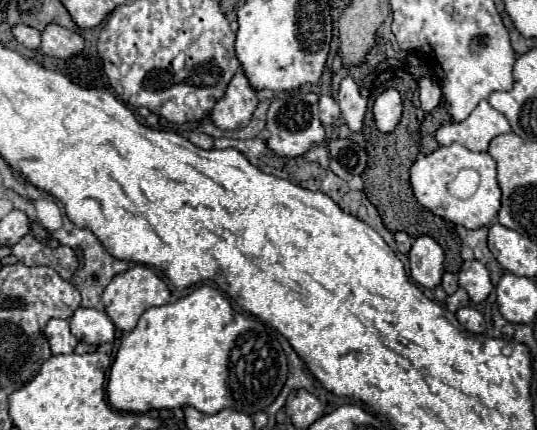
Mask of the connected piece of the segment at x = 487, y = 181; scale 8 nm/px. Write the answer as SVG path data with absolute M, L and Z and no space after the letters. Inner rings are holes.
M451 144L451 146L439 146L435 152L431 152L429 156L421 156L413 162L411 170L409 170L409 178L411 178L411 188L415 198L433 214L461 224L465 228L479 228L479 226L489 226L499 210L499 202L501 202L501 190L497 184L497 170L495 170L495 160L487 154L487 152L471 152L461 144ZM461 168L475 168L481 176L481 182L477 186L477 190L473 192L473 196L461 200L455 198L447 192L447 182L451 182L457 172Z

